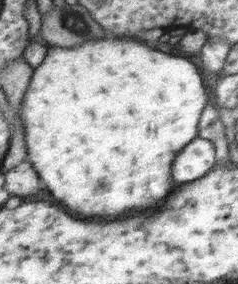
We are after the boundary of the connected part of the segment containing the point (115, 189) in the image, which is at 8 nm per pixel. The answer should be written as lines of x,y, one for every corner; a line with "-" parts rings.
107,36
100,40
86,40
84,44
76,48
62,48
51,46
43,62
34,69
34,76
30,82
30,88
26,92
24,102
22,102
22,121
24,121
26,134
26,147
30,162
39,172
44,186
62,200
64,206
68,206
69,211
78,212
82,216
100,216
100,218
120,218
120,216
130,216
130,214
140,214
146,210
152,210
148,206
160,206
170,194
179,186
174,181
173,164
177,156
200,135
201,116
206,106
209,105
210,96
206,92
204,79
198,66
194,61
186,60
186,56
171,55
154,48
154,43
142,42
134,37

